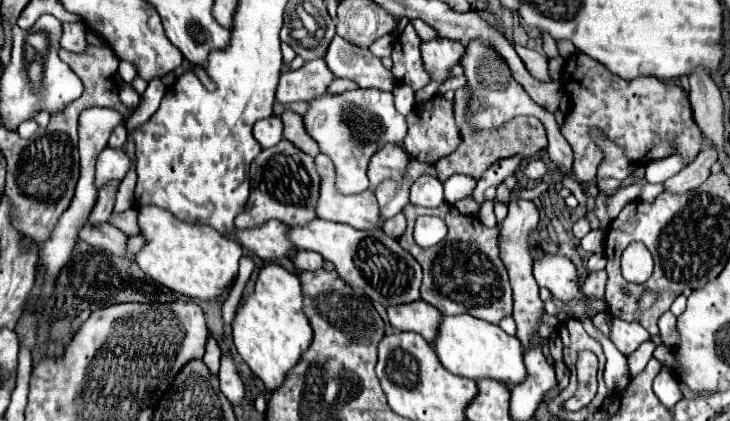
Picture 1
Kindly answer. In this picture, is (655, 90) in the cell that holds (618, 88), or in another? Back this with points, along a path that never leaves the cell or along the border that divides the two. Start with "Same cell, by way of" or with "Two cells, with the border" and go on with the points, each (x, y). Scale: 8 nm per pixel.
Same cell, by way of (637, 88)

